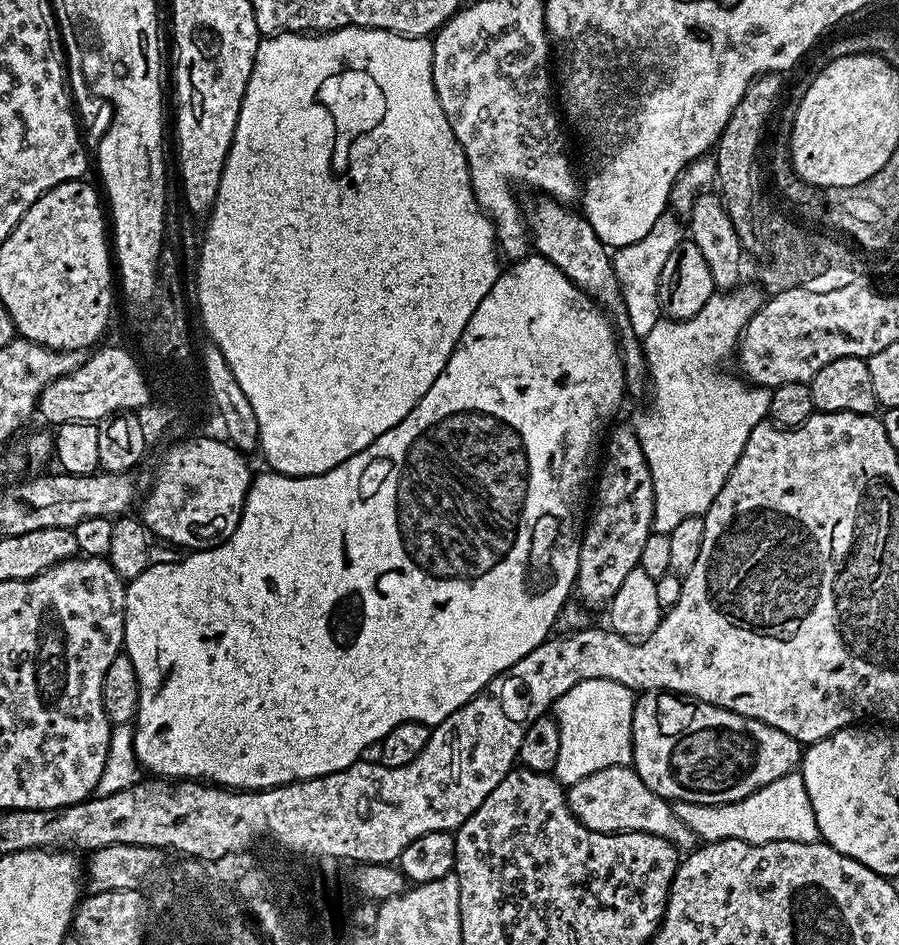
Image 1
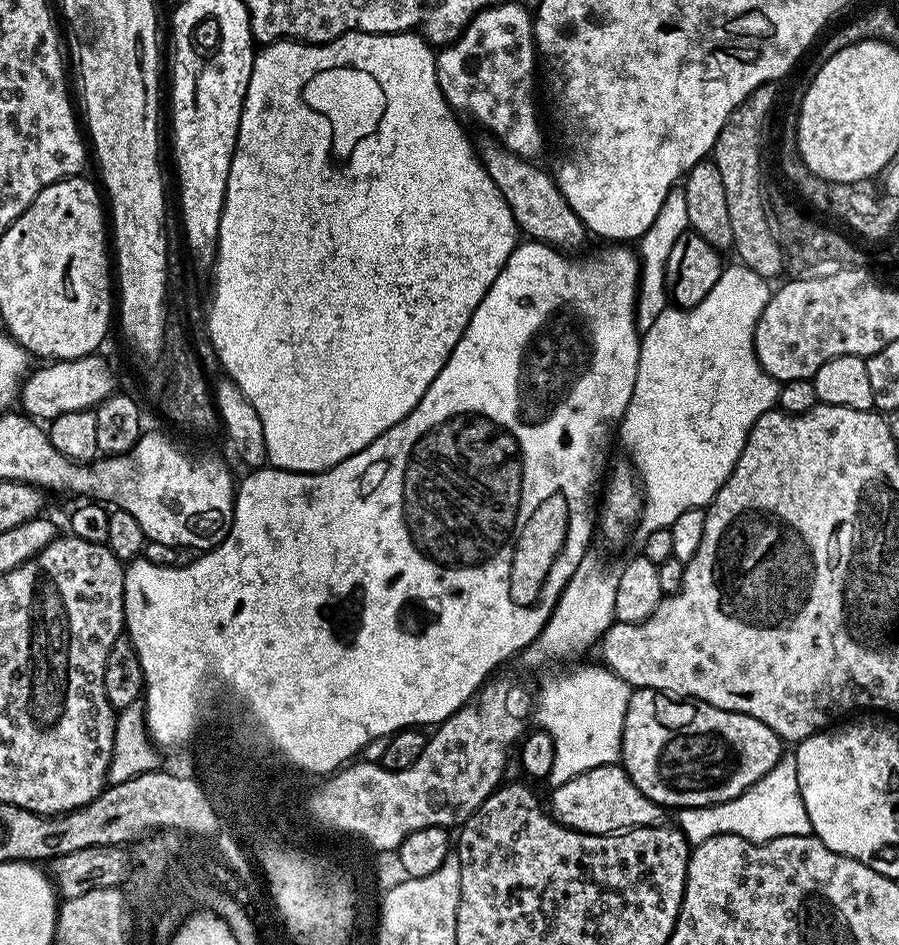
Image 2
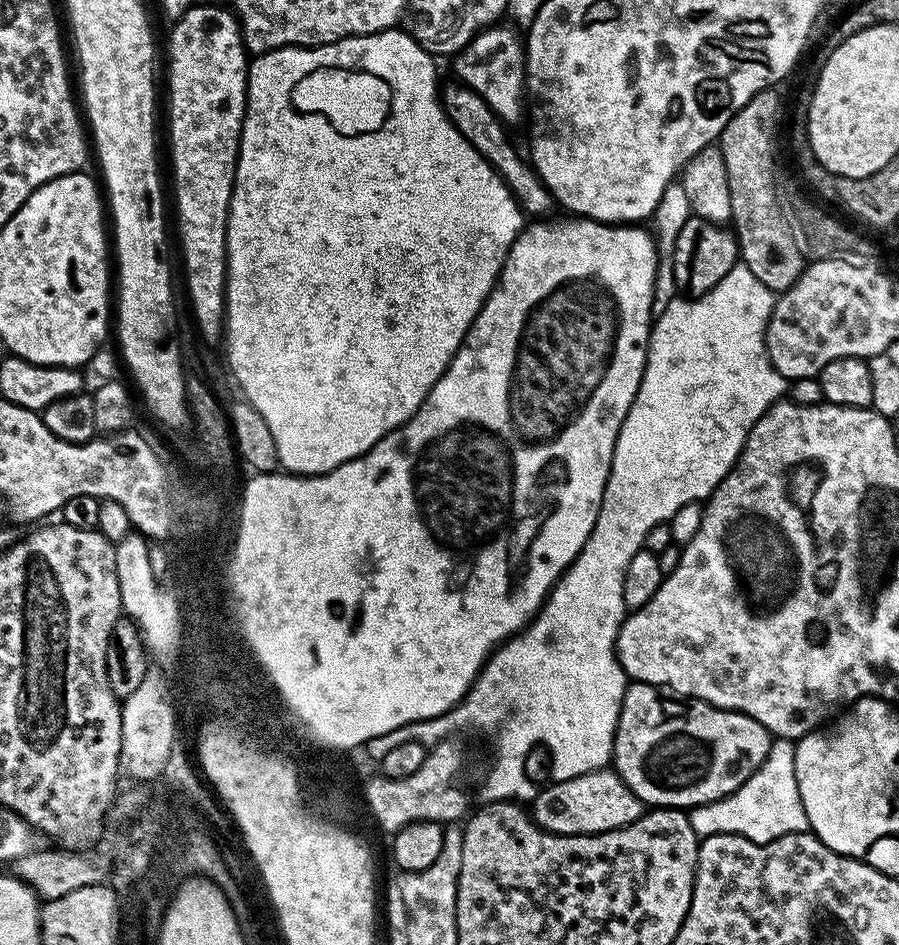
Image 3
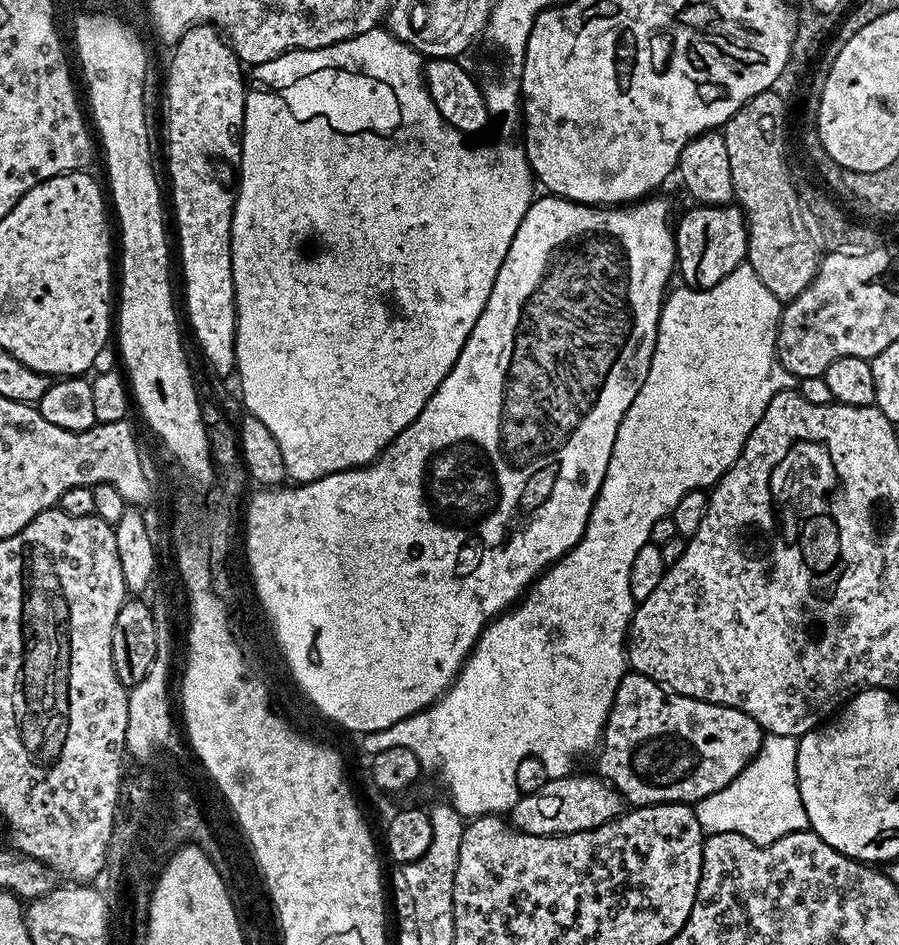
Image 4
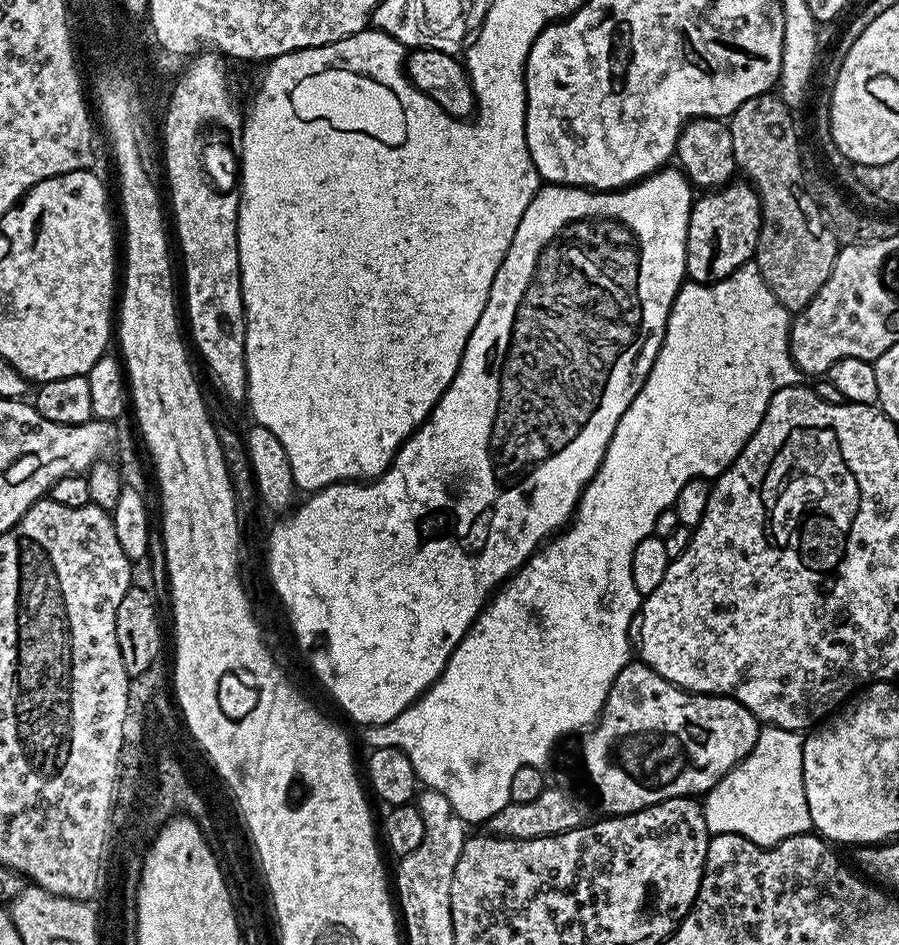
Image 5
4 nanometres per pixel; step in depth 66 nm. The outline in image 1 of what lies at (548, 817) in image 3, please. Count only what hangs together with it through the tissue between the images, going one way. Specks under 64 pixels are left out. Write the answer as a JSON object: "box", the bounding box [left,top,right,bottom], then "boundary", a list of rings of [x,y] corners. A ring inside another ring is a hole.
{"box":[566,764,693,850],"boundary":[[[615,764],[567,785],[566,799],[574,818],[591,832],[645,832],[666,838],[680,850],[693,847],[692,832],[672,813],[672,804],[654,794],[627,764]]]}

